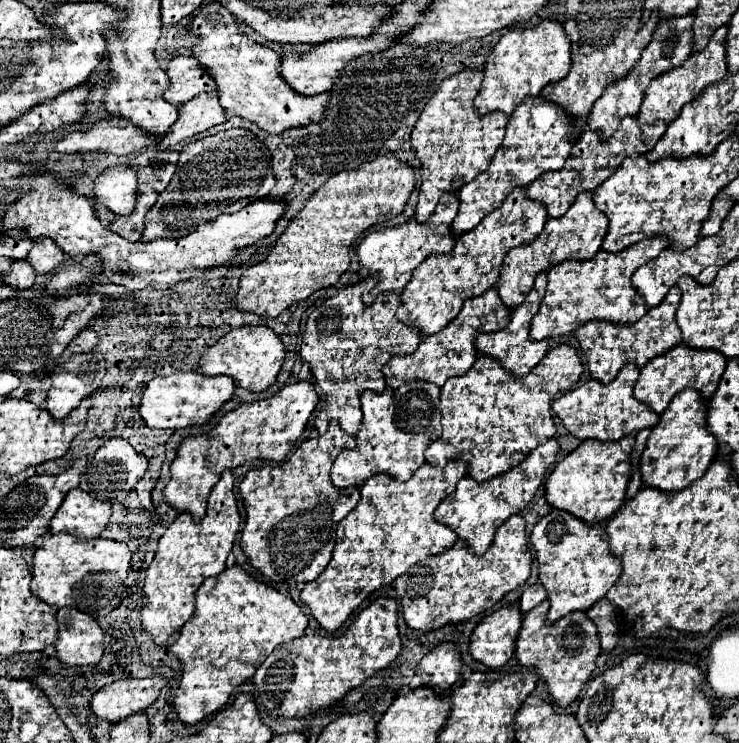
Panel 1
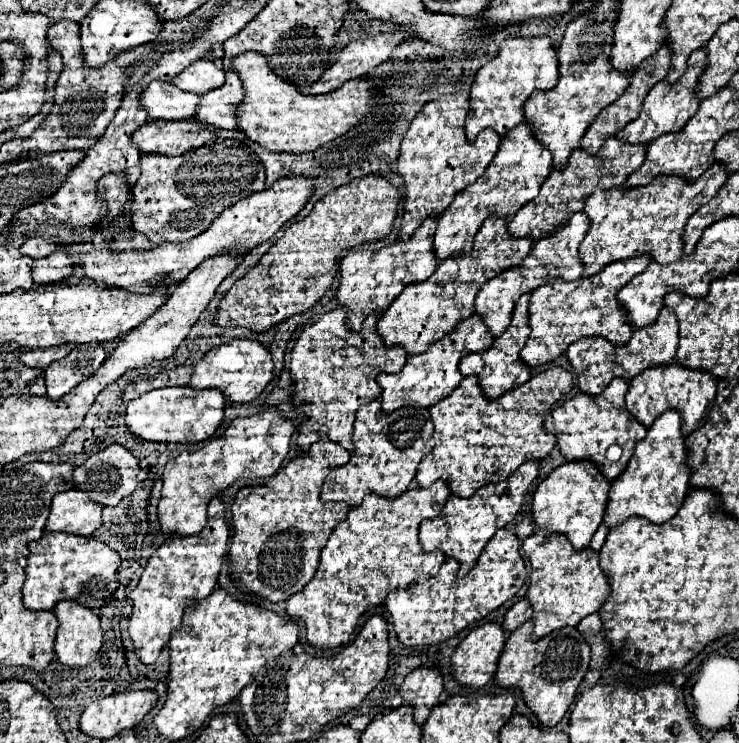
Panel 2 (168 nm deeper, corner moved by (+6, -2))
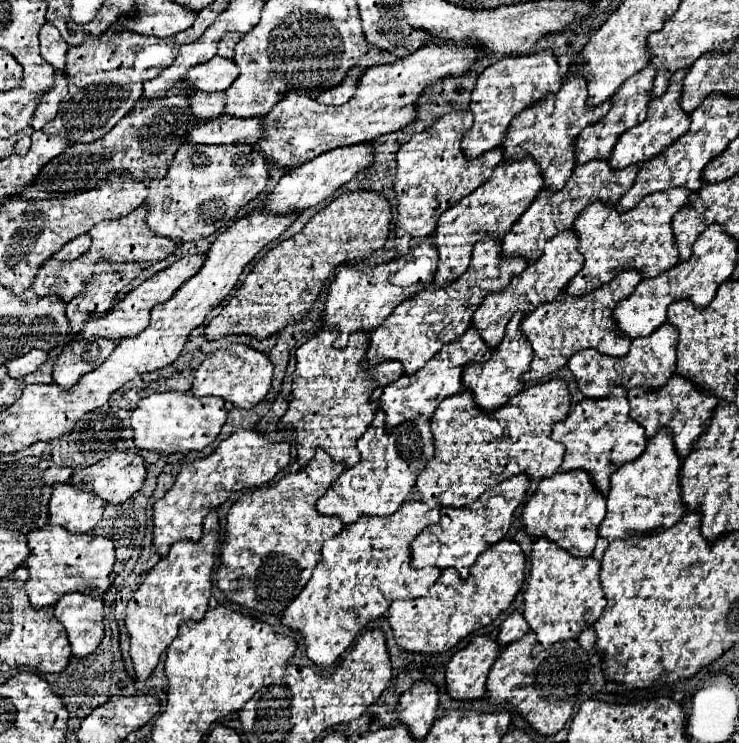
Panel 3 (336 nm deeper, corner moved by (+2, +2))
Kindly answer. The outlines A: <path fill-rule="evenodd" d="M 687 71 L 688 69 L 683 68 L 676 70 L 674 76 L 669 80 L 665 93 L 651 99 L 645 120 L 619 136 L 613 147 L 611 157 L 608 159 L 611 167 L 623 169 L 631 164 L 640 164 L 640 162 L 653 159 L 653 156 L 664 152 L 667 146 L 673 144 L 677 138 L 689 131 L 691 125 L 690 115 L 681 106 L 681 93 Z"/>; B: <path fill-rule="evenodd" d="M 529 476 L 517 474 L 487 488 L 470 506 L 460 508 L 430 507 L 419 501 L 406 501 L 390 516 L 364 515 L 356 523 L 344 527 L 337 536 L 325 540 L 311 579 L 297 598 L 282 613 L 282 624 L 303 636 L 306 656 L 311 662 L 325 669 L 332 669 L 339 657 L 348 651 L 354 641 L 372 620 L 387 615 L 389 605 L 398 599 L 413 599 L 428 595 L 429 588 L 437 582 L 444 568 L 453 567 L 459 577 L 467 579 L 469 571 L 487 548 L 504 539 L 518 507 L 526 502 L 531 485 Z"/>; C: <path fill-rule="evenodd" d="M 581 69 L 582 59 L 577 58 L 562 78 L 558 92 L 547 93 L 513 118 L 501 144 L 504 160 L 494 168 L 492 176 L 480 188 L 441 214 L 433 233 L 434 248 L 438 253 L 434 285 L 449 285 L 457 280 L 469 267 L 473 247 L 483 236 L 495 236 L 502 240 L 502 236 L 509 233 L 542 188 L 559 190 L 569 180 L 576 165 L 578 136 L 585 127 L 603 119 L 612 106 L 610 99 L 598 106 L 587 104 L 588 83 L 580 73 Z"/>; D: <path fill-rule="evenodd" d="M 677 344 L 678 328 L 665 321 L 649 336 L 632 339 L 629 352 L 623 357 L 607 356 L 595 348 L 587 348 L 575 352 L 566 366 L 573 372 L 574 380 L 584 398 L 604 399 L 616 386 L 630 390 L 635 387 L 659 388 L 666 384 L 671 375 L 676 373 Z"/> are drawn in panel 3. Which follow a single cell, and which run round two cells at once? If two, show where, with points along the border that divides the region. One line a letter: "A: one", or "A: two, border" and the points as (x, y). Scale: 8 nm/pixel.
A: one
B: two, border (441, 507), (439, 518), (410, 543), (411, 563), (415, 567), (432, 565), (441, 569)
C: two, border (504, 159), (519, 158), (529, 154), (540, 166), (543, 187)
D: one

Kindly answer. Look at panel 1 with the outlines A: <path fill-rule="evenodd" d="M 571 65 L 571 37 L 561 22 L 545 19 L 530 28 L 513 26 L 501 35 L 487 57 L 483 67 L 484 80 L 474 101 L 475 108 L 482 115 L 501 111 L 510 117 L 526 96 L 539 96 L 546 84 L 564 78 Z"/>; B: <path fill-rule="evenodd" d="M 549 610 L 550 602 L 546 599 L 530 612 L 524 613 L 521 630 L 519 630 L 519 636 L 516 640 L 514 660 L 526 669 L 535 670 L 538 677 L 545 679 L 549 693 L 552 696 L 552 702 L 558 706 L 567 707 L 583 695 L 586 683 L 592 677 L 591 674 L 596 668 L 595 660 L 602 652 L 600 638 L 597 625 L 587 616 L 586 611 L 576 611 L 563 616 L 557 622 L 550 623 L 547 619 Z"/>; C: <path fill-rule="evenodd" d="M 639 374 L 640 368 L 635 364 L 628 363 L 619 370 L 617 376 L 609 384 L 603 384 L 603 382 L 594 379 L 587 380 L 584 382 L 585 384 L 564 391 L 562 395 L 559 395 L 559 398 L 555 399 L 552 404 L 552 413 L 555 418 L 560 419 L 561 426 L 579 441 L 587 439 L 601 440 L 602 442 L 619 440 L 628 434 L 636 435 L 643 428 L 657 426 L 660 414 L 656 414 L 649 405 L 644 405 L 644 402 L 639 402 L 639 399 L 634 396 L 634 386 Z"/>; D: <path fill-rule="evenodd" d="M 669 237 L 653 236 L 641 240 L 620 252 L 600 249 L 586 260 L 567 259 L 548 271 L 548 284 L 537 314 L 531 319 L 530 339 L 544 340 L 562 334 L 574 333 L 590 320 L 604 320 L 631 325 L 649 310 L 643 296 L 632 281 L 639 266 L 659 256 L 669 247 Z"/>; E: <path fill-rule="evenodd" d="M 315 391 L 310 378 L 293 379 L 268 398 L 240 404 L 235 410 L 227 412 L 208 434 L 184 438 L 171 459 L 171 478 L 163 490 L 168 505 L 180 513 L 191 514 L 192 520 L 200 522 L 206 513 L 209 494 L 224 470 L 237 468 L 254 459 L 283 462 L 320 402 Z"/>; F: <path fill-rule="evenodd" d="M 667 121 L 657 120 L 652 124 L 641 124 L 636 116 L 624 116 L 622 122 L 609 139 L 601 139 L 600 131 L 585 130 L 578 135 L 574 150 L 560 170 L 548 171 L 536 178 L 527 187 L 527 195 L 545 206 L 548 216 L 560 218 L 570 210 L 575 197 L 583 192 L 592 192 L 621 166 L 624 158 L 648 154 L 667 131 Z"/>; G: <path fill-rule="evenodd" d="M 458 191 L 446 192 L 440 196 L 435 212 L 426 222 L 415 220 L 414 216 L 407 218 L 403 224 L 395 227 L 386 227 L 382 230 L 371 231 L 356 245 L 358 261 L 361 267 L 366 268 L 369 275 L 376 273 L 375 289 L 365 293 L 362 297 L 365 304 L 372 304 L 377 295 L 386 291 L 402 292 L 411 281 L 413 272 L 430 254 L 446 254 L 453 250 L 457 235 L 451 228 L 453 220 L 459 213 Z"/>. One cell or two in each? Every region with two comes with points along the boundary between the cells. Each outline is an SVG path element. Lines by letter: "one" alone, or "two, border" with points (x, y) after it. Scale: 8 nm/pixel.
A: one
B: one
C: one
D: one
E: one
F: one
G: one

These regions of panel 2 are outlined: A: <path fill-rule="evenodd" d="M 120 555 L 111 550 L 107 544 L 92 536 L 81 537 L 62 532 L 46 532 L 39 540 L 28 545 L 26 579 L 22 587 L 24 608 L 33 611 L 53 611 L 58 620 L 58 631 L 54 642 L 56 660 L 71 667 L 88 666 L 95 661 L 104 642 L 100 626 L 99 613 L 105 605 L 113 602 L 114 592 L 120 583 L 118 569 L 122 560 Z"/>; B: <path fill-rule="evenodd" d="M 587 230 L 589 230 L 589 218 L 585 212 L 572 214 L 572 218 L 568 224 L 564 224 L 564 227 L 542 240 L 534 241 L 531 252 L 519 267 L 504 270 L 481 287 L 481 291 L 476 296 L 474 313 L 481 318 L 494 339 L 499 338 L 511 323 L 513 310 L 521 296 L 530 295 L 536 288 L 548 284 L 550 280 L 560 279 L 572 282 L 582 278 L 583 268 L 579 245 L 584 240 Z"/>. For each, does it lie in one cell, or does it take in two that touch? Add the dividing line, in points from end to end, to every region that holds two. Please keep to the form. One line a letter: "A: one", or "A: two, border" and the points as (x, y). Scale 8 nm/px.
A: two, border (53, 610), (52, 608), (61, 599), (76, 599), (98, 614)
B: one

